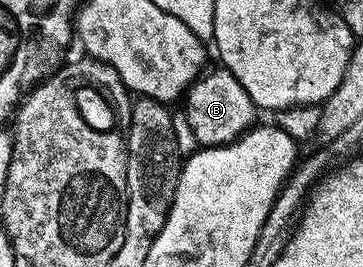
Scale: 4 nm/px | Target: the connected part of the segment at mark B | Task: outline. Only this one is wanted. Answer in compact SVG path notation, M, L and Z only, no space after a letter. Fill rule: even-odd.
M221 65L215 67L215 71L207 70L199 74L184 95L186 123L190 126L199 148L219 147L230 143L234 139L239 139L256 123L254 119L256 108L252 97L248 97L244 85L240 85L240 81L236 81L234 74L227 71L225 67Z

